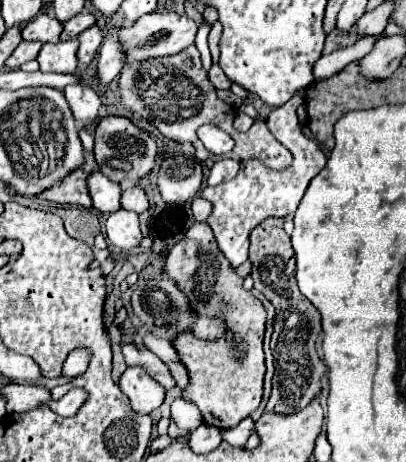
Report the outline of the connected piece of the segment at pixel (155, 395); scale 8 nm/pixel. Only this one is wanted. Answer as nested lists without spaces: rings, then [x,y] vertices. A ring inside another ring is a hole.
[[[128,367],[122,373],[118,387],[130,399],[132,409],[140,415],[158,409],[166,395],[164,387],[156,383],[146,371],[142,371],[142,367]]]

